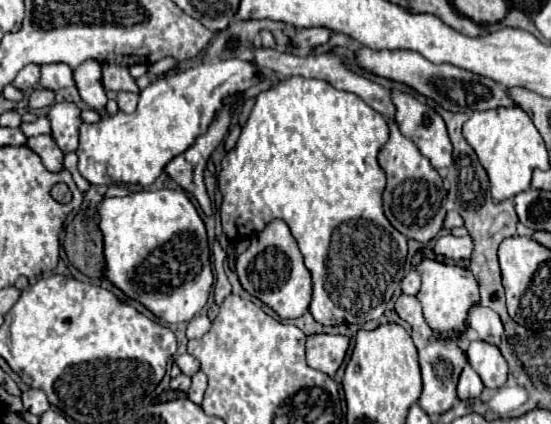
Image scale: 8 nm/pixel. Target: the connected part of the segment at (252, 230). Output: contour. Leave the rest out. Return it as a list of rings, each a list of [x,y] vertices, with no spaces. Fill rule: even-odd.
[[[290,77],[280,81],[276,87],[262,91],[256,97],[256,103],[252,107],[252,113],[246,121],[246,125],[242,127],[240,139],[236,143],[236,147],[232,151],[226,153],[226,157],[222,159],[222,171],[218,173],[218,189],[222,193],[222,207],[220,207],[220,217],[222,217],[222,231],[228,237],[228,241],[242,241],[242,239],[252,239],[254,235],[262,233],[264,227],[274,221],[274,219],[282,219],[290,231],[292,237],[298,243],[300,253],[304,255],[304,265],[306,269],[312,273],[312,301],[310,301],[310,313],[312,317],[320,323],[320,325],[364,325],[368,321],[380,319],[384,313],[384,303],[386,299],[392,299],[394,291],[400,287],[400,279],[402,279],[402,269],[406,263],[406,237],[396,231],[390,221],[384,217],[382,213],[382,191],[386,185],[386,175],[382,171],[382,167],[378,165],[378,151],[382,149],[382,145],[388,141],[388,123],[384,119],[384,115],[380,115],[378,111],[374,111],[370,105],[366,105],[358,95],[348,93],[348,91],[338,91],[336,87],[332,87],[326,81],[320,79],[306,79],[306,77]]]

